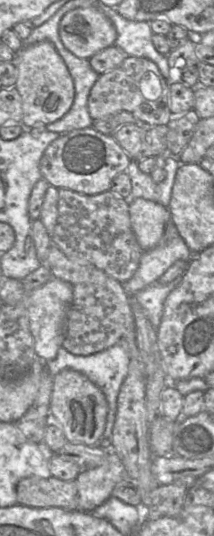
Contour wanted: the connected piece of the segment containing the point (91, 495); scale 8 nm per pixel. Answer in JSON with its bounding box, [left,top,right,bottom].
[76,451,126,513]

